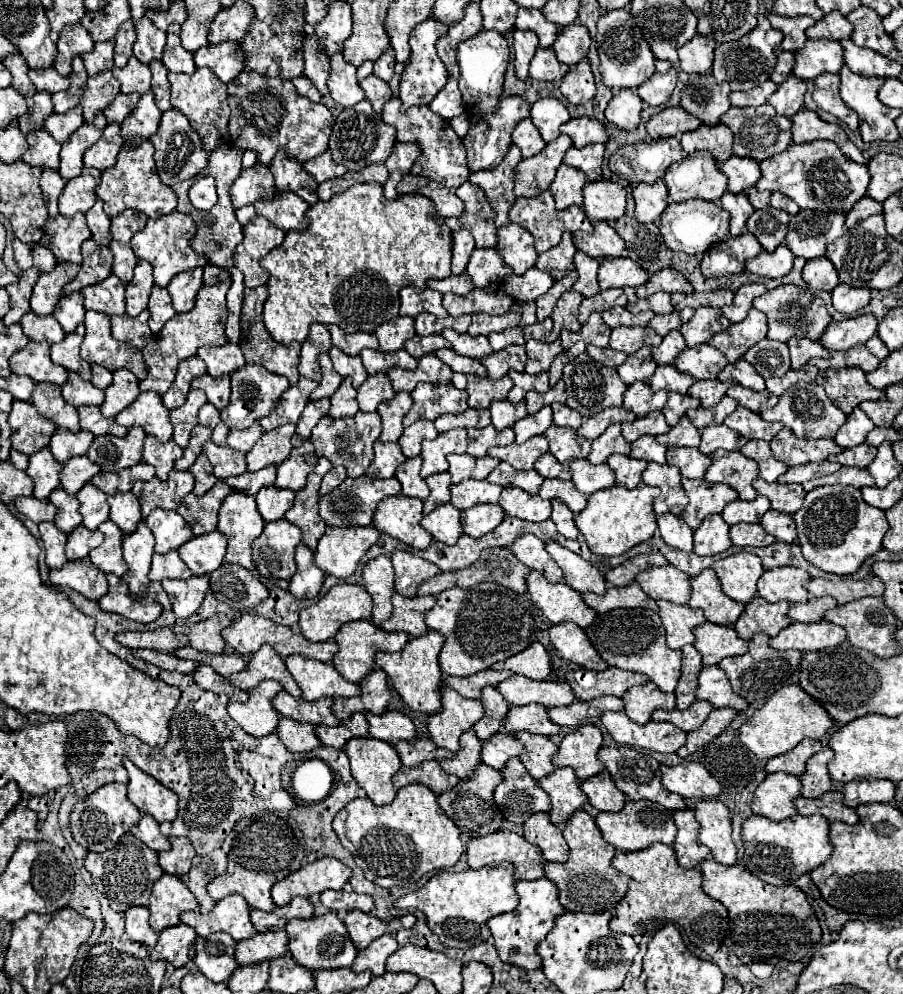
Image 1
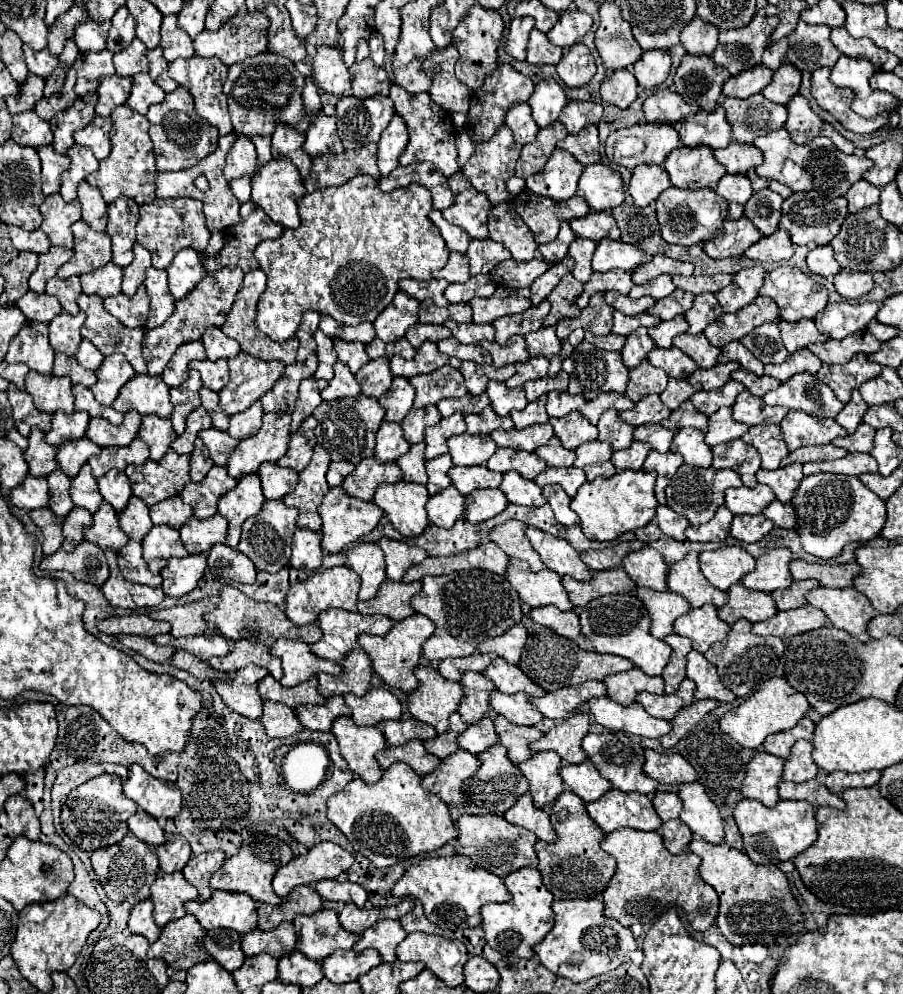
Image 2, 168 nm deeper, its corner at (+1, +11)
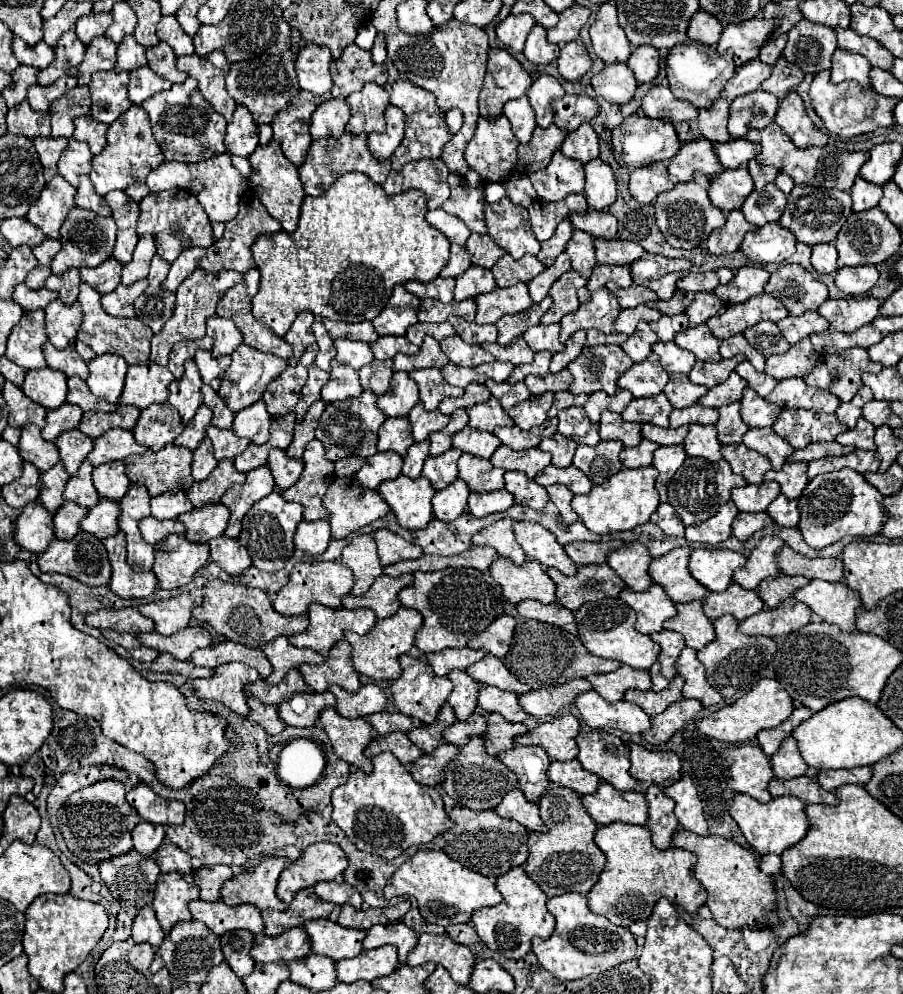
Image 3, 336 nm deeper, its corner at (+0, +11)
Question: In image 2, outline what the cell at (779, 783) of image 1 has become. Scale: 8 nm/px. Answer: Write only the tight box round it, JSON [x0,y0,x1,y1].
[741,752,783,806]

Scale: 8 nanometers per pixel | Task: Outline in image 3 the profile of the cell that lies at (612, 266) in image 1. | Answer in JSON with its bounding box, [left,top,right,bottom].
[596,238,644,266]

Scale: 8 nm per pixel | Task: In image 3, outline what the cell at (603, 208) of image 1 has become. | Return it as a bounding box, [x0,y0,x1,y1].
[586,158,616,210]

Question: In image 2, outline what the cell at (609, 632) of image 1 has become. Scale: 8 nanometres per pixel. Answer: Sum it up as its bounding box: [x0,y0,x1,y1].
[579,594,671,676]

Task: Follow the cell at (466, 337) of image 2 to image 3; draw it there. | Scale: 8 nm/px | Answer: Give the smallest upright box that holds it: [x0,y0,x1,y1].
[456,320,496,344]

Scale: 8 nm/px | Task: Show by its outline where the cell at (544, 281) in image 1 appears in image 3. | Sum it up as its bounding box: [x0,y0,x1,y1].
[492,254,546,288]

